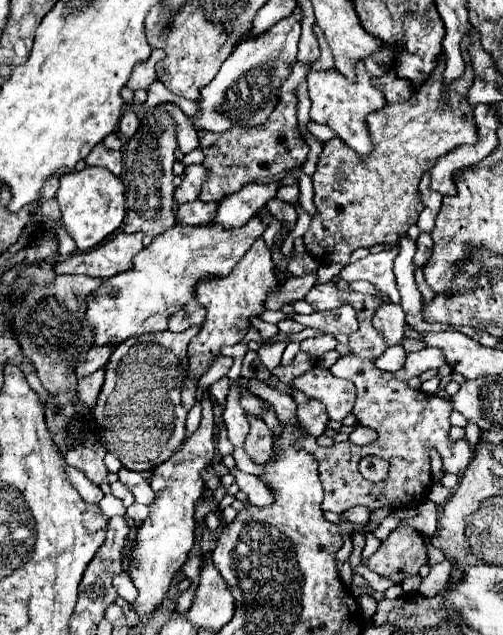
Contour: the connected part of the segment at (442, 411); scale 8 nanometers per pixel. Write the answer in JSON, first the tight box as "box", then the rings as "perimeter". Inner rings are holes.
{"box":[298,281,472,512],"perimeter":[[[332,281],[325,284],[317,284],[306,295],[305,300],[316,311],[328,311],[342,304],[349,304],[358,314],[360,330],[350,336],[350,348],[352,356],[342,356],[330,370],[334,376],[350,380],[356,386],[356,404],[354,414],[362,426],[374,428],[378,432],[378,442],[368,446],[356,446],[350,440],[336,442],[332,448],[322,448],[316,444],[314,436],[302,436],[298,440],[298,448],[310,452],[318,460],[318,474],[324,488],[324,502],[322,510],[332,512],[344,512],[358,504],[368,506],[370,510],[382,508],[382,506],[394,506],[410,508],[416,506],[420,500],[426,498],[426,492],[430,490],[430,448],[436,448],[444,462],[444,472],[462,474],[466,466],[470,464],[472,452],[467,440],[462,442],[450,442],[450,414],[452,414],[452,402],[446,398],[438,398],[419,390],[406,386],[406,380],[412,376],[420,376],[426,370],[442,368],[446,364],[446,358],[442,350],[426,346],[420,352],[408,354],[406,366],[400,372],[382,372],[374,366],[374,360],[387,349],[386,342],[382,342],[382,336],[372,326],[372,316],[378,310],[378,306],[384,302],[376,294],[362,294],[362,292],[343,292],[336,290],[336,284]],[[364,456],[380,456],[390,464],[390,474],[384,482],[372,484],[366,482],[366,478],[358,472],[358,462]]]}

